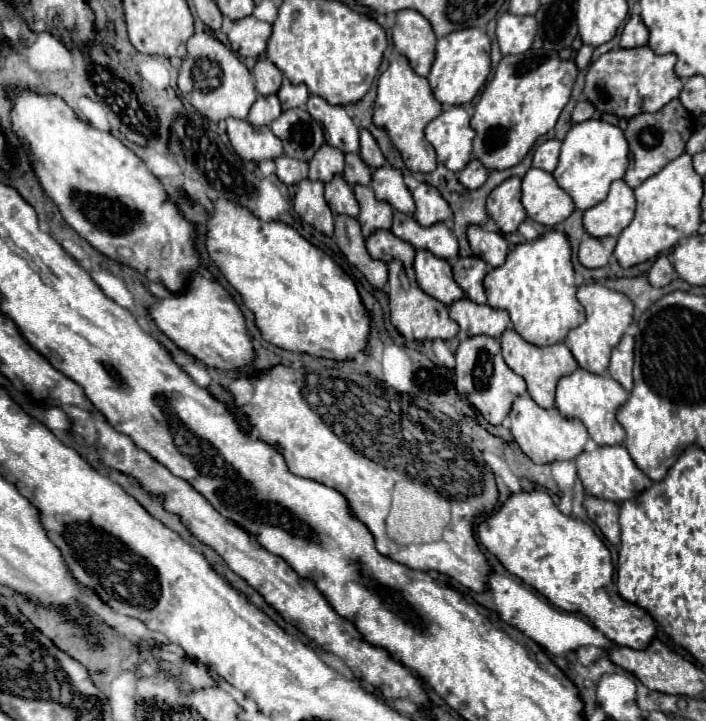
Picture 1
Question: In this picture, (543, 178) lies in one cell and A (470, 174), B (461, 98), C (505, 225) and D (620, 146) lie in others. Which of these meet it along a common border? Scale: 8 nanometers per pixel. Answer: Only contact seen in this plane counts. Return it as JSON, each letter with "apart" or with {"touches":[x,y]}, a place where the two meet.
{"A":"apart","B":"apart","C":{"touches":[521,200]},"D":{"touches":[563,190]}}

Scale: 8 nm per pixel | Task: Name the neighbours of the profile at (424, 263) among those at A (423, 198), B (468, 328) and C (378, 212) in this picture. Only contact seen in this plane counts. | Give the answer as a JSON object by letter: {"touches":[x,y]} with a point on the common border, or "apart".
{"A":"apart","B":{"touches":[456,301]},"C":"apart"}

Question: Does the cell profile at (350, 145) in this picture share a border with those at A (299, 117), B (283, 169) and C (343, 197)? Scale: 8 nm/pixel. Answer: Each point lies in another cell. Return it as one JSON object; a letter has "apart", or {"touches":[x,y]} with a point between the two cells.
{"A":{"touches":[316,121]},"B":"apart","C":"apart"}

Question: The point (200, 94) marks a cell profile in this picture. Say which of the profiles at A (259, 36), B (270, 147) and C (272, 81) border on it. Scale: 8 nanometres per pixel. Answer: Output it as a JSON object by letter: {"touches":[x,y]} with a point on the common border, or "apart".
{"A":{"touches":[235,54]},"B":{"touches":[236,118]},"C":{"touches":[254,82]}}

